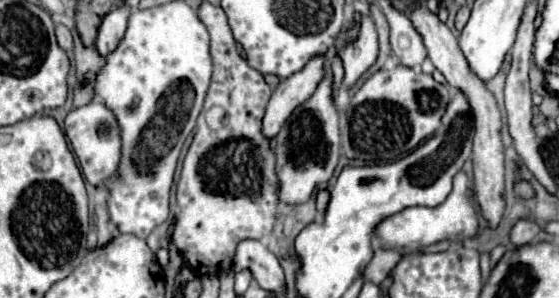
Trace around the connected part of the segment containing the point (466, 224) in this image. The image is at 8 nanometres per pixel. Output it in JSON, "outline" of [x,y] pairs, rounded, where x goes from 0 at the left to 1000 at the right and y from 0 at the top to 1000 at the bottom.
{"outline":[[[821,577],[814,591],[814,617],[810,617],[810,644],[800,658],[800,671],[778,698],[764,698],[764,691],[735,691],[735,698],[721,698],[717,711],[685,732],[674,758],[671,758],[671,799],[682,812],[685,839],[742,839],[742,832],[760,832],[771,826],[778,812],[789,805],[832,805],[850,792],[853,779],[853,732],[850,732],[850,705],[846,685],[839,671],[839,638],[835,638],[835,591],[832,577]]]}

